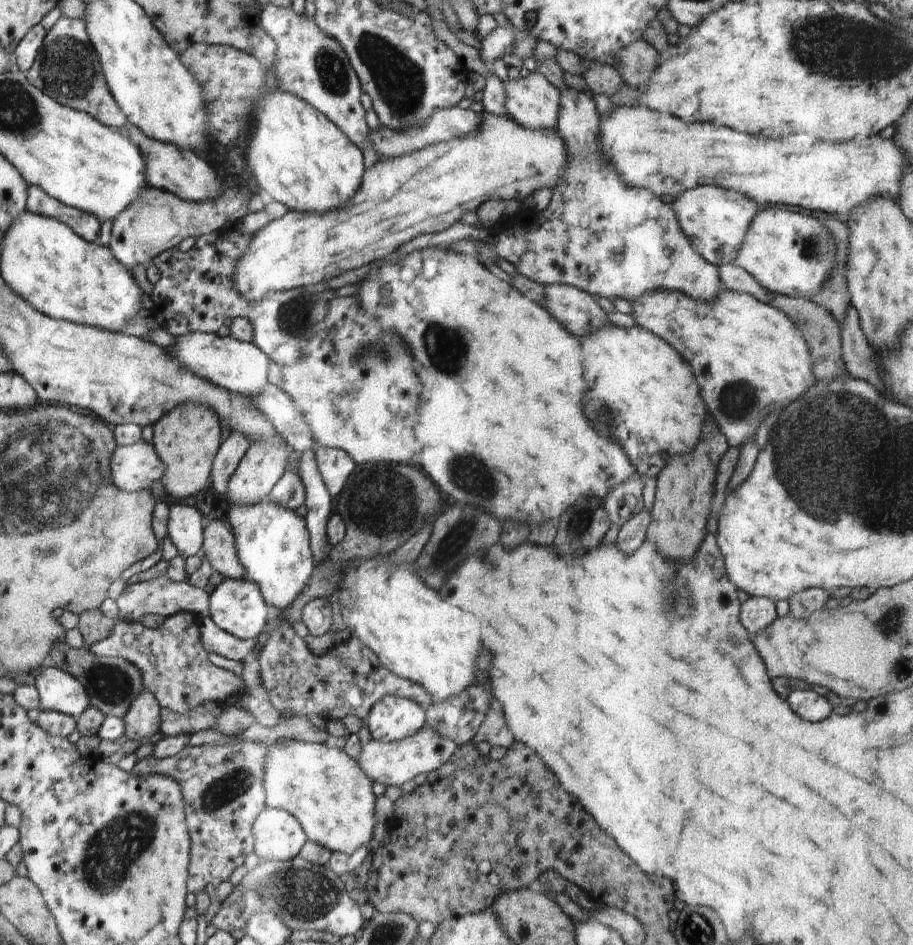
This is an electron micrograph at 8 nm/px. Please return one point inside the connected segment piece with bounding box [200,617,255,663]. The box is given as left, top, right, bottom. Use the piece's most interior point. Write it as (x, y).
(215, 641)

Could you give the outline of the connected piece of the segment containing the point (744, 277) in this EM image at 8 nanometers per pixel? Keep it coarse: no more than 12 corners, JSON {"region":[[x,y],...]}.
{"region":[[717,266],[720,282],[731,291],[746,293],[764,303],[770,293],[741,266]]}

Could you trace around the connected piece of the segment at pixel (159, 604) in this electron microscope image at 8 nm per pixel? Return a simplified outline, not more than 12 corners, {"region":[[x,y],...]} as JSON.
{"region":[[166,575],[127,585],[119,616],[206,614],[204,592]]}

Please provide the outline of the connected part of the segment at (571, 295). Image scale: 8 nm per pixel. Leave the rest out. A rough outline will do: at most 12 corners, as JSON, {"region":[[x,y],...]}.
{"region":[[544,285],[544,308],[574,337],[610,324],[587,291]]}

